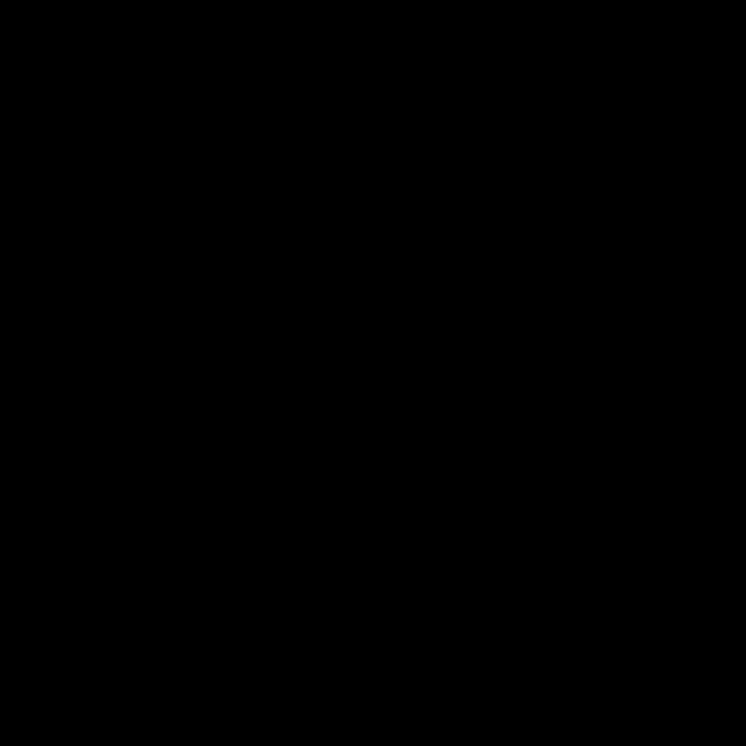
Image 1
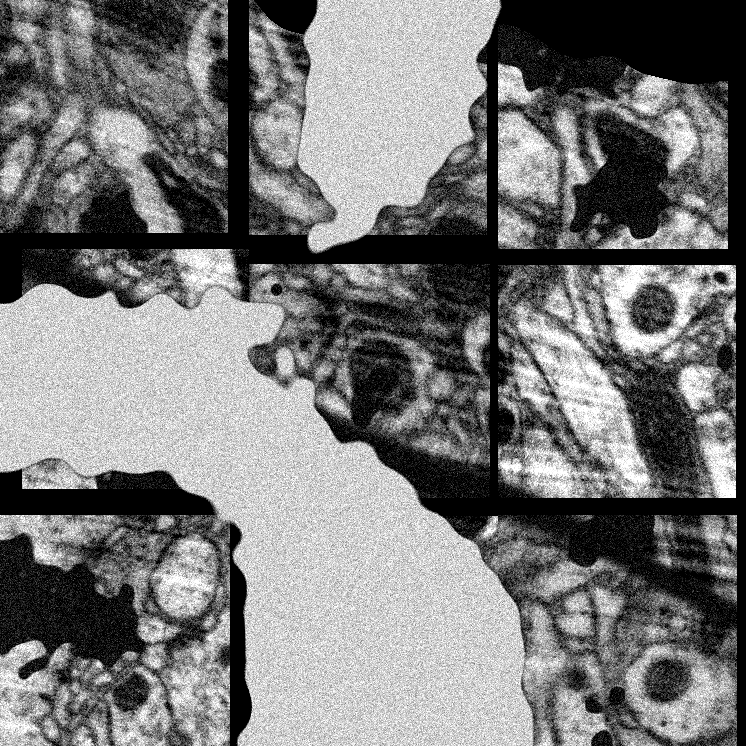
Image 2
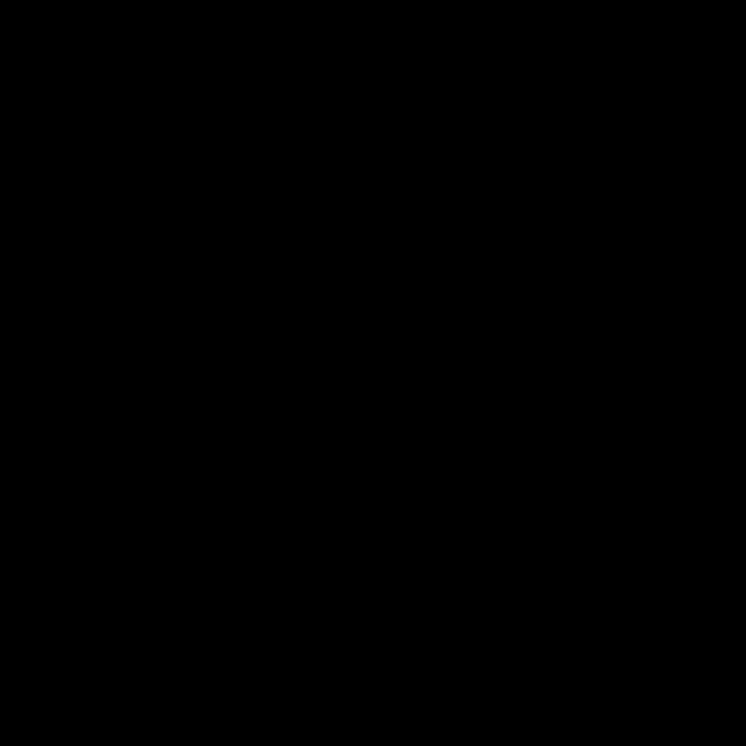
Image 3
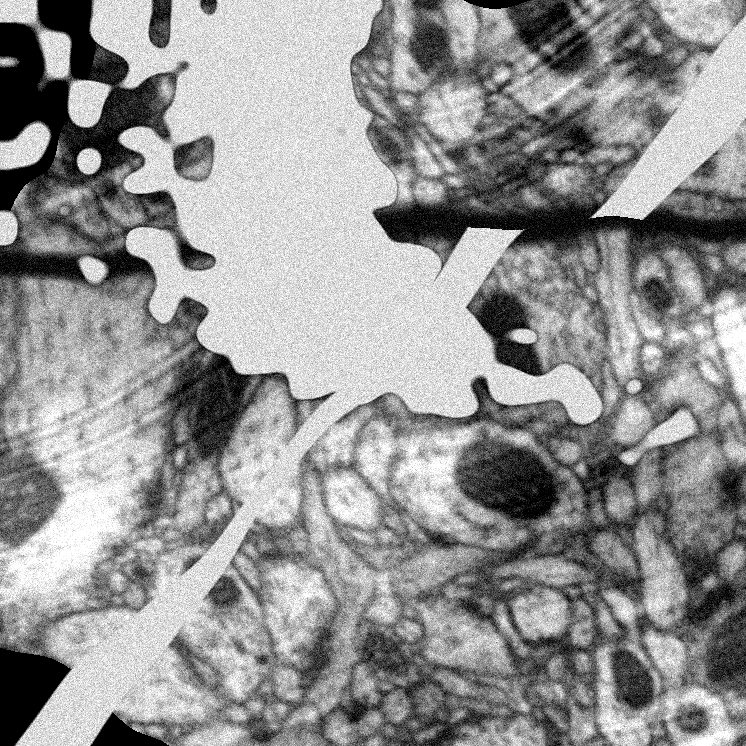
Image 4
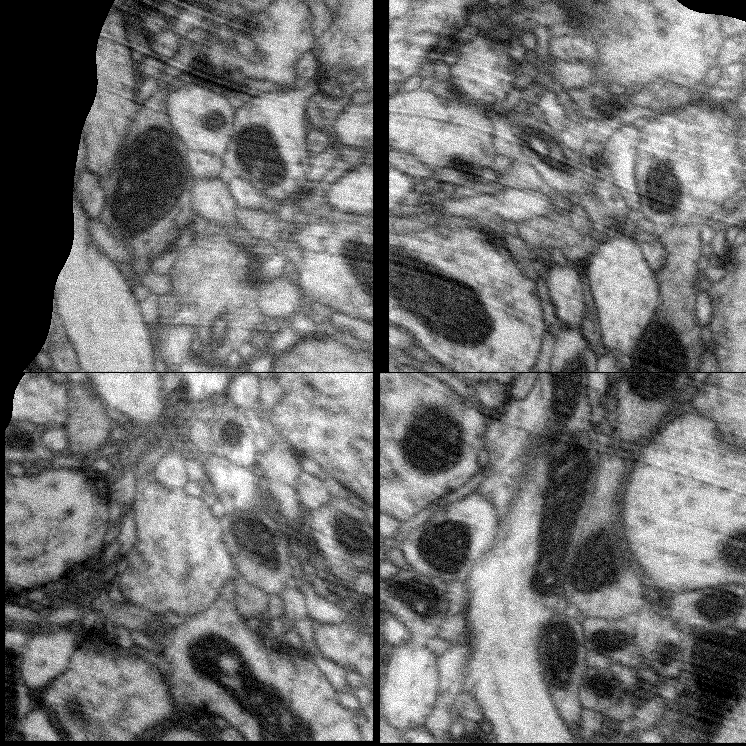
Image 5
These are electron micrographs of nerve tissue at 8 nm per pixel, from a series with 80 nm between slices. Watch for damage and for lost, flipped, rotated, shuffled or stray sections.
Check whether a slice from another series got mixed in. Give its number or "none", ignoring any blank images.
none

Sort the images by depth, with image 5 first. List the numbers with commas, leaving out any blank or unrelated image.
5, 4, 2

